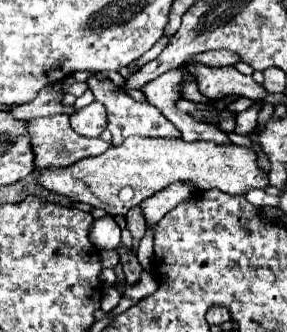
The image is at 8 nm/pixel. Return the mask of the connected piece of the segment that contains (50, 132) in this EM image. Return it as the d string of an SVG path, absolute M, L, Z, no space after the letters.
M46 116L46 118L38 118L38 120L30 120L26 130L30 132L30 144L32 144L32 152L34 152L34 166L38 170L44 168L66 168L70 164L76 164L78 160L90 158L90 156L98 156L102 152L106 152L112 144L104 142L102 138L86 138L76 134L70 128L70 116Z

